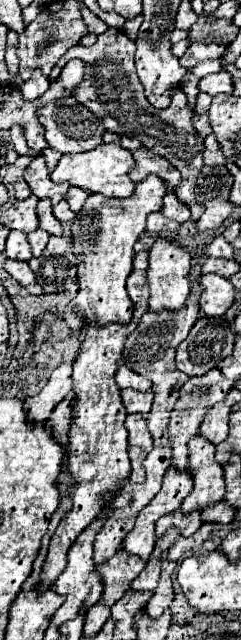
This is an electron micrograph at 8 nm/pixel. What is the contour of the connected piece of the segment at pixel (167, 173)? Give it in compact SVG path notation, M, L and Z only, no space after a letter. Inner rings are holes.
M146 147L136 149L132 155L136 161L136 167L130 171L130 179L134 183L138 183L140 179L144 179L148 175L158 175L166 183L168 191L174 191L180 185L178 169L172 167L164 157L158 157L154 151L150 151Z

